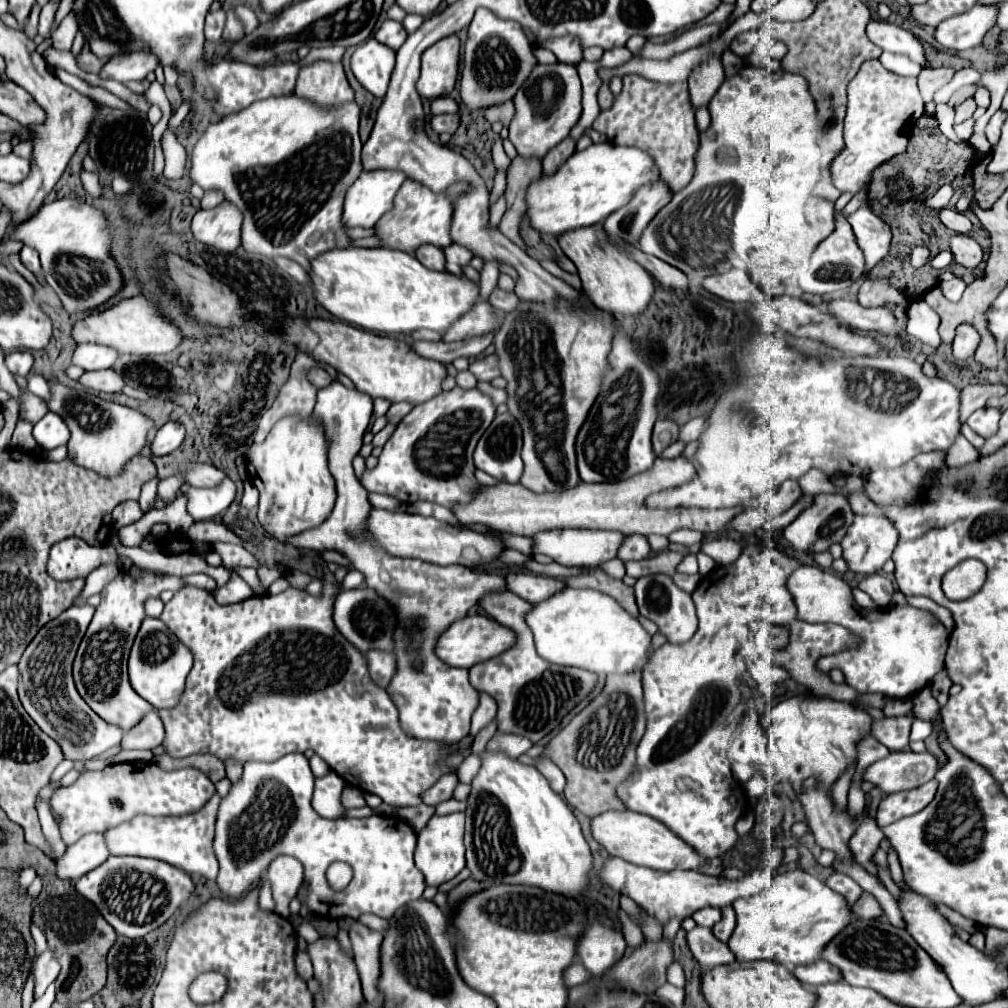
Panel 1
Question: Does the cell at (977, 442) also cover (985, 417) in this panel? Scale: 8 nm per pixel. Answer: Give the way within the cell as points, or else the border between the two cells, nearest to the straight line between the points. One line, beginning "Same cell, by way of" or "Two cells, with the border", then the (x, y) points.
Two cells, with the border (965, 423), (968, 424), (970, 428), (973, 428), (980, 436), (982, 436), (982, 438), (986, 439)

